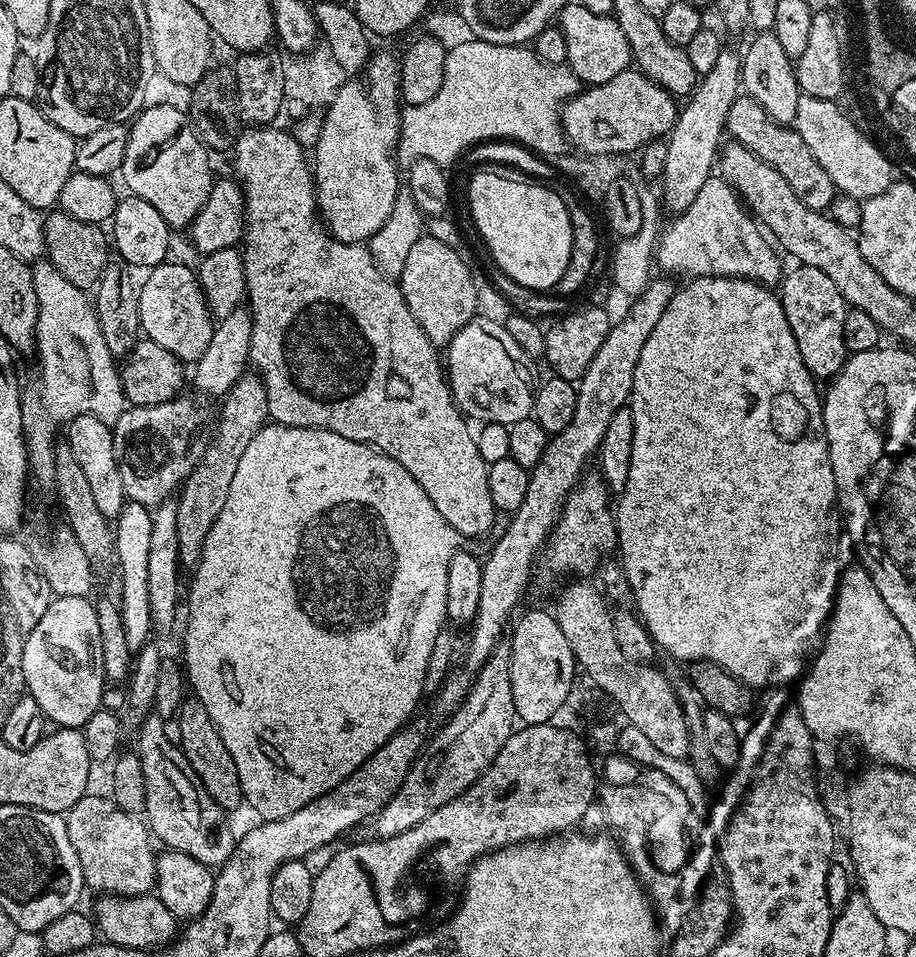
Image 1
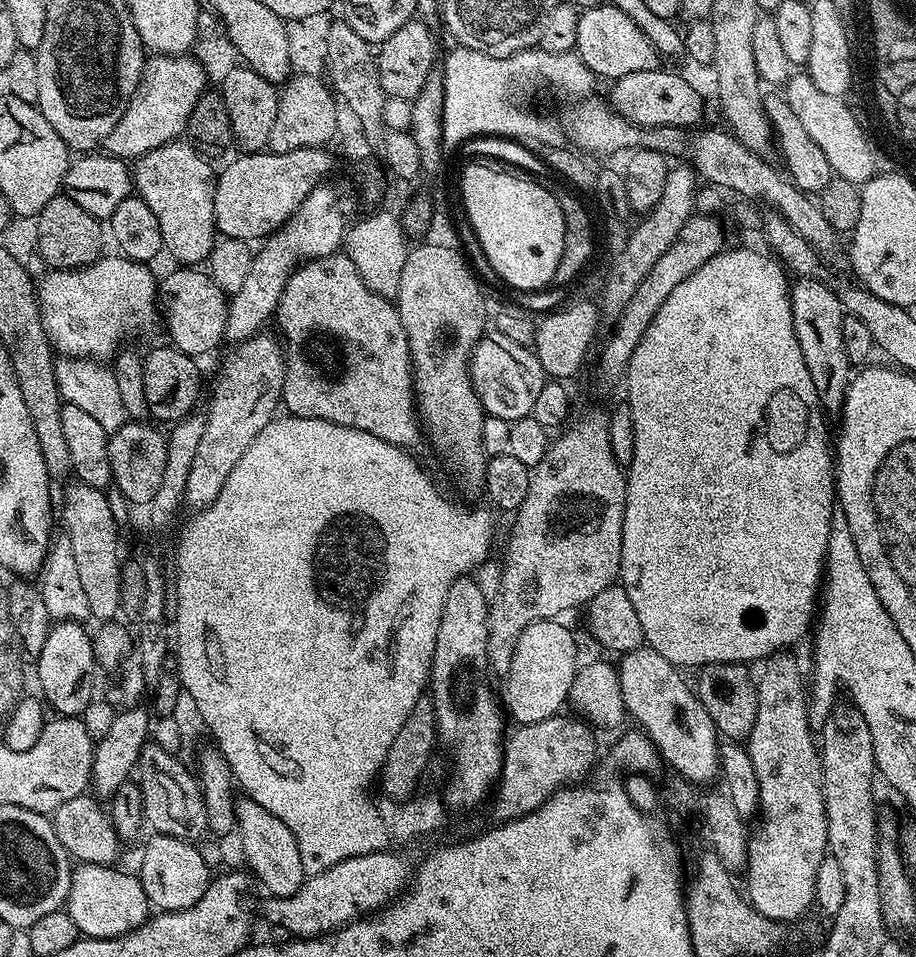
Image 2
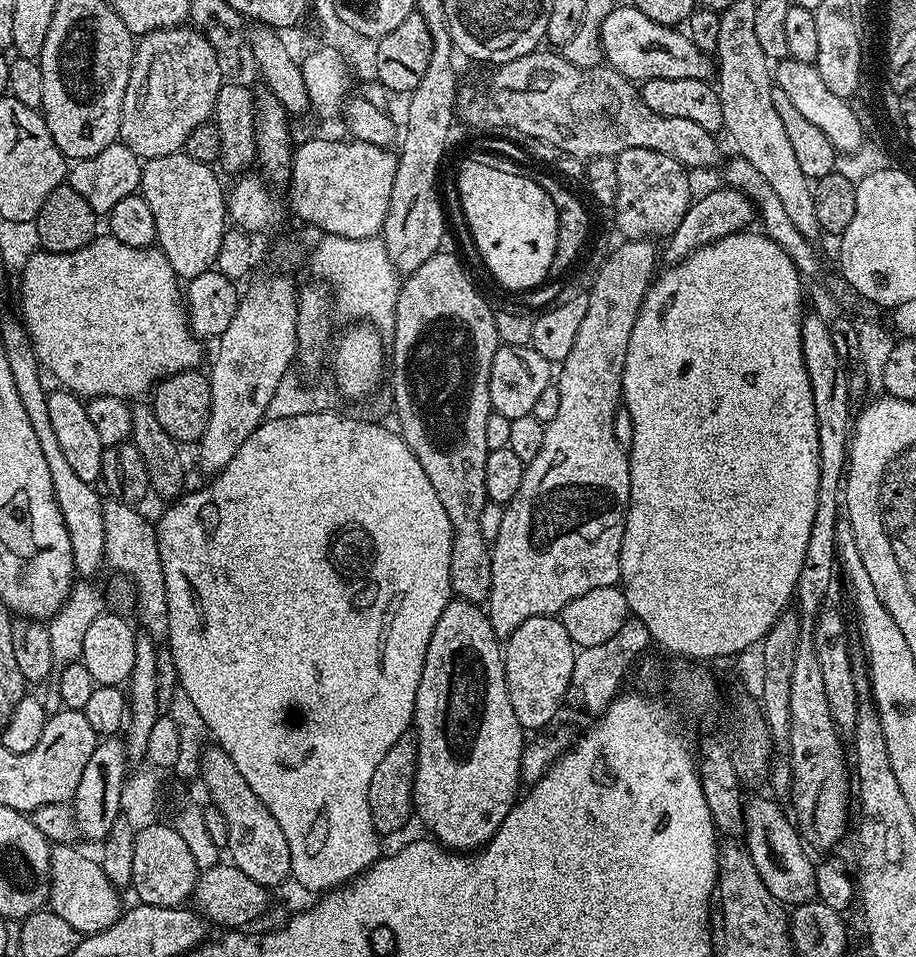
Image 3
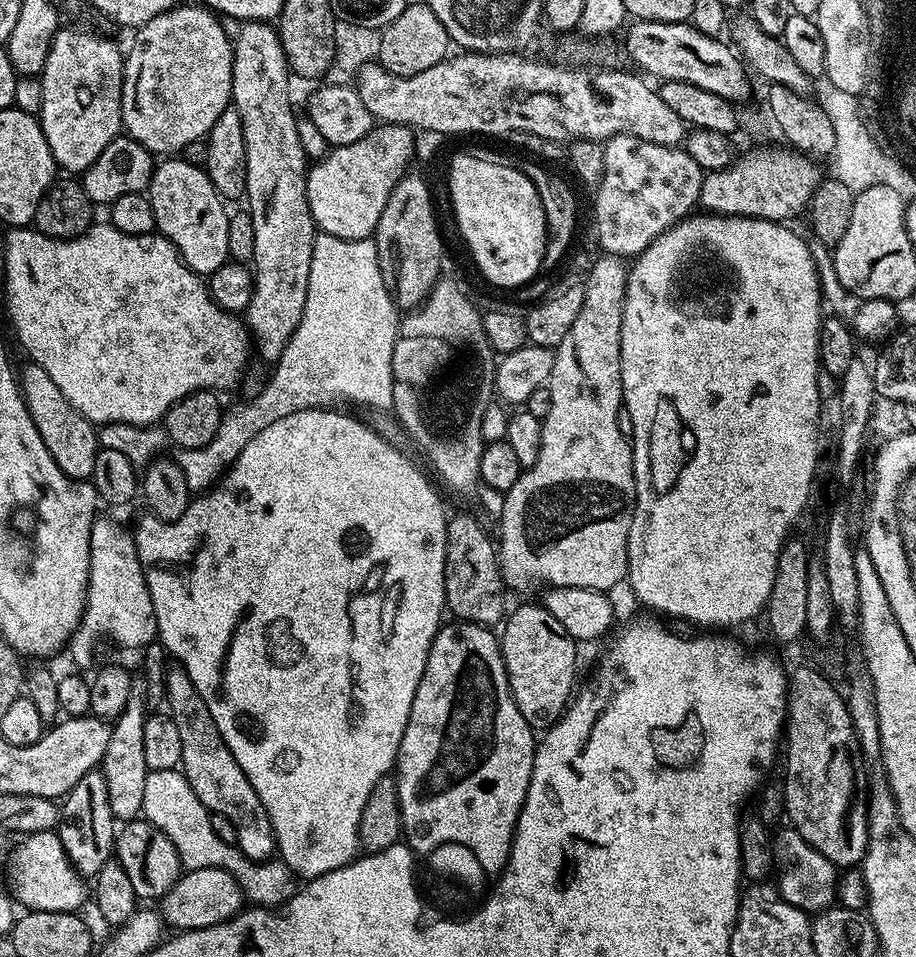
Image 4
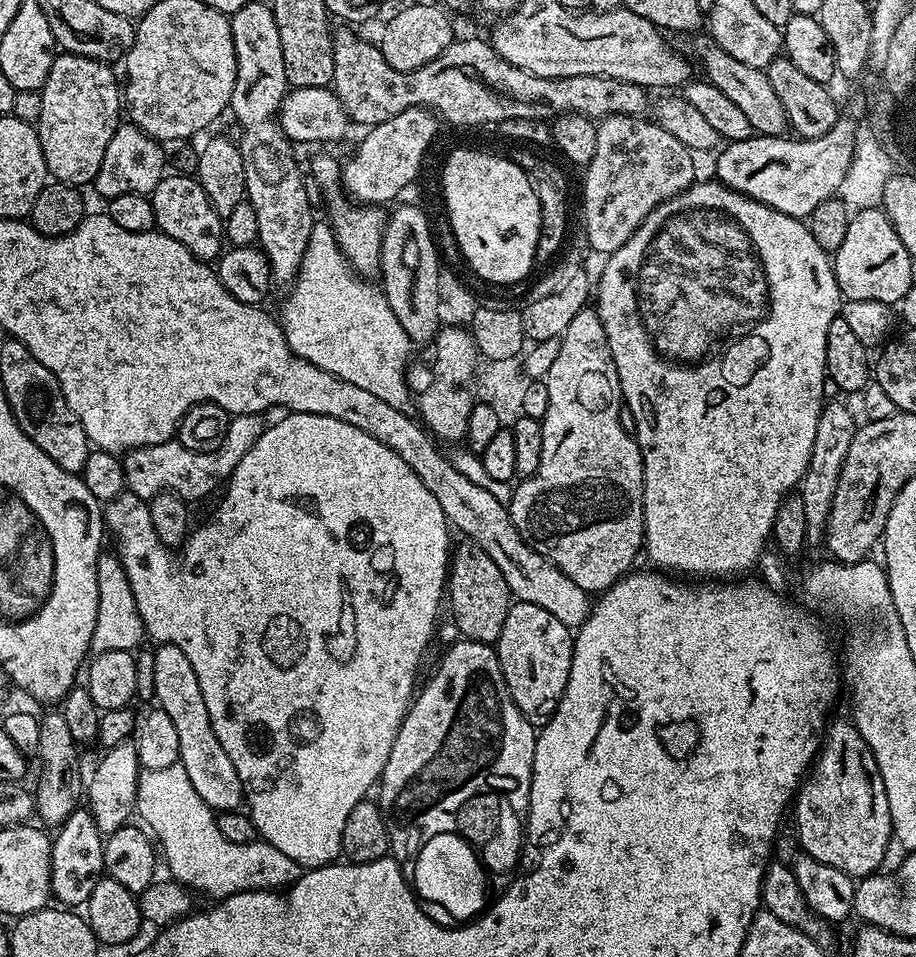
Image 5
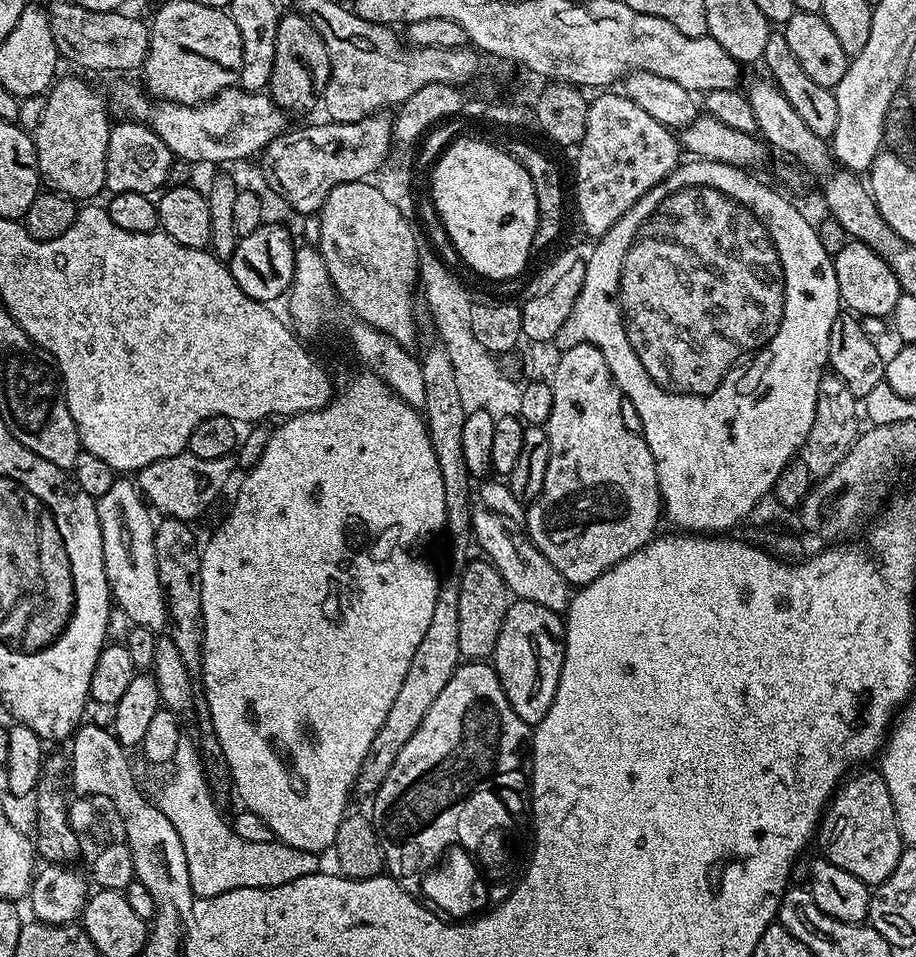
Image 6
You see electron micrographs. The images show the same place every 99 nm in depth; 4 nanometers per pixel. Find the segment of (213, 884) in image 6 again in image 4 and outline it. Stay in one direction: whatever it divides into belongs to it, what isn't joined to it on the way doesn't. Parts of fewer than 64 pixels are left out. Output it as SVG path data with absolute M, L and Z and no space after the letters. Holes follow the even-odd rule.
M179 769L158 771L146 778L141 813L143 819L149 820L155 828L162 830L162 834L166 834L166 838L170 838L170 842L174 842L174 850L178 850L178 858L185 869L226 870L236 879L245 897L253 905L275 910L296 895L298 877L283 860L247 860L235 844L222 842L222 838L214 834L214 826L210 826L212 813L200 801L198 794L194 794L190 782Z

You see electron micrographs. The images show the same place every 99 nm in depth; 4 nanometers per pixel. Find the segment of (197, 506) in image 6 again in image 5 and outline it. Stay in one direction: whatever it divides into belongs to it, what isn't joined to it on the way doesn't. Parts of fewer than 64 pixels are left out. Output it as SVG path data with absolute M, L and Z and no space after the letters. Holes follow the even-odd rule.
M260 414L232 416L228 421L226 438L222 438L222 446L218 446L218 450L213 452L186 450L186 446L182 446L179 439L173 438L161 444L142 446L123 453L127 491L145 502L153 500L159 492L173 492L189 502L210 495L219 484L221 487L227 481L238 462L246 458L246 450L250 450L250 446L258 442L266 427L264 419Z

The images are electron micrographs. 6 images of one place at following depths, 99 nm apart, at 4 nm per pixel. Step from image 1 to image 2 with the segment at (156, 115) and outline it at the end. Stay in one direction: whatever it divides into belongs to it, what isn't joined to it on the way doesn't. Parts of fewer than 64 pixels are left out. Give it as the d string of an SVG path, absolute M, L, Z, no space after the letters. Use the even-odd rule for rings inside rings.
M177 138L150 150L146 155L139 157L134 164L134 188L146 206L154 210L154 218L158 218L158 230L162 230L164 252L172 255L176 262L184 266L200 266L205 263L210 250L215 246L218 233L214 222L214 190L216 176L214 168L204 160L199 148L184 138Z

